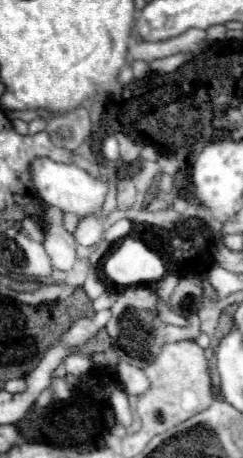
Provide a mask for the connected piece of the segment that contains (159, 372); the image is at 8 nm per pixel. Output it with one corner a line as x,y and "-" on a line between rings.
175,341
163,345
161,353
149,363
143,373
149,373
151,387
137,397
137,413
141,417
143,429
157,435
165,433
189,417
205,411
213,401
209,363
205,357
205,349
195,341

